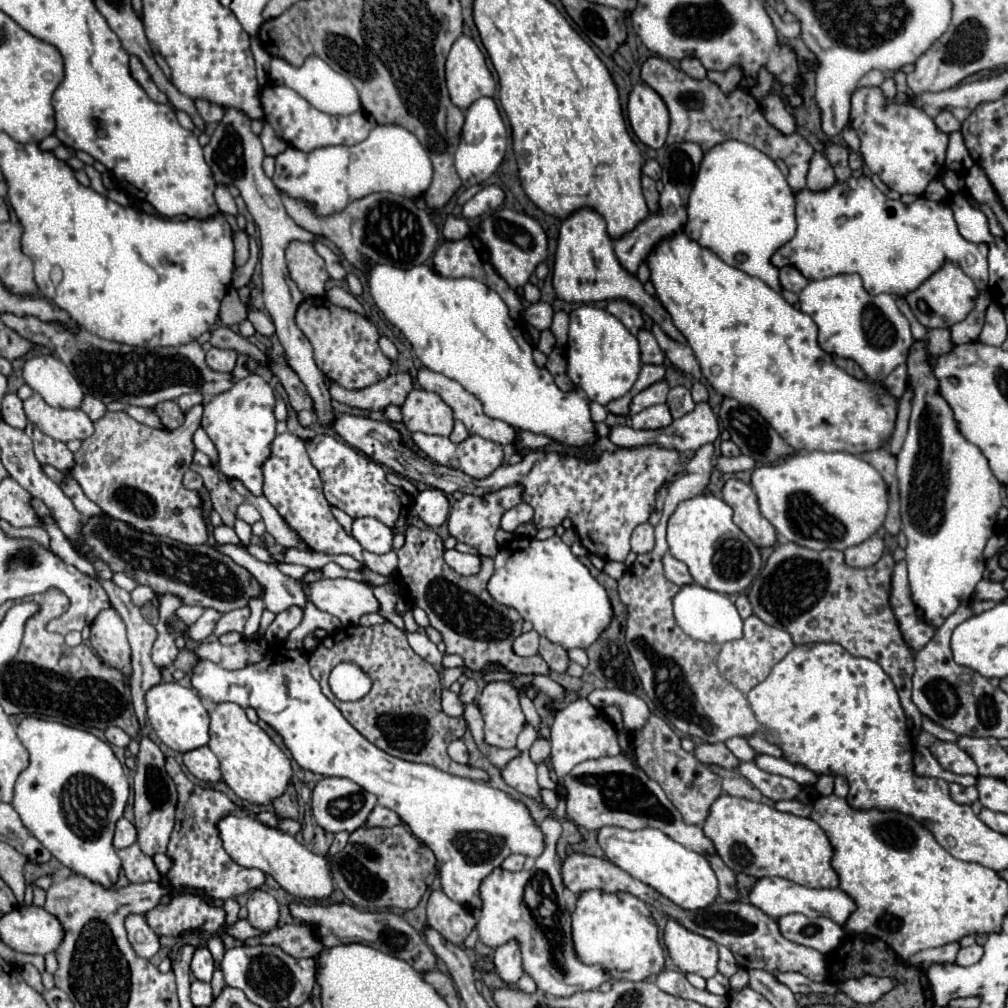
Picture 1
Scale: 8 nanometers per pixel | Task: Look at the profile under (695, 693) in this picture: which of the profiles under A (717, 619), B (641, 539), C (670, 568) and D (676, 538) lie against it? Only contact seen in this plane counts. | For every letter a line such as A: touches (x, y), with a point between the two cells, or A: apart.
A: touches (682, 629)
B: touches (653, 546)
C: touches (663, 571)
D: touches (669, 518)

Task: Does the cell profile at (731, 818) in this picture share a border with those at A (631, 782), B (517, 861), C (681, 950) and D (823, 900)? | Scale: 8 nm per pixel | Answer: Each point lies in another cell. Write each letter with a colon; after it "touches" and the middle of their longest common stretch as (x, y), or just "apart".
A: touches (709, 839)
B: apart
C: apart
D: touches (797, 883)

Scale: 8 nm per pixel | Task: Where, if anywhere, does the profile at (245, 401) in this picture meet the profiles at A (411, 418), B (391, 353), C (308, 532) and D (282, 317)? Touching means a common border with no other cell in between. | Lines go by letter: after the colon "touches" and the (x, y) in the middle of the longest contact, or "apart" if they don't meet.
A: apart
B: apart
C: touches (263, 462)
D: apart

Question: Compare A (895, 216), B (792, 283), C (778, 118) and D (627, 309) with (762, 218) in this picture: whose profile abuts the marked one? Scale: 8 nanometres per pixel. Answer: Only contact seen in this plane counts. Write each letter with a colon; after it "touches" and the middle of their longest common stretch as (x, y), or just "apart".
A: touches (791, 238)
B: touches (779, 280)
C: apart
D: apart

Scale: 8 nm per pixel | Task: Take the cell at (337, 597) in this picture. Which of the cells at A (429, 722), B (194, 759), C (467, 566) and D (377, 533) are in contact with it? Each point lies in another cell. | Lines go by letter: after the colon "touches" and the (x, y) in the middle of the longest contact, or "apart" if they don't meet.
A: touches (350, 624)
B: apart
C: apart
D: apart

